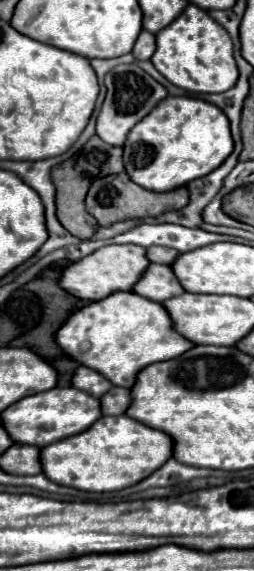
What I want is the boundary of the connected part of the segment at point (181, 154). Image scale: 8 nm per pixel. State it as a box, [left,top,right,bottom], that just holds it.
[124,96,232,192]

